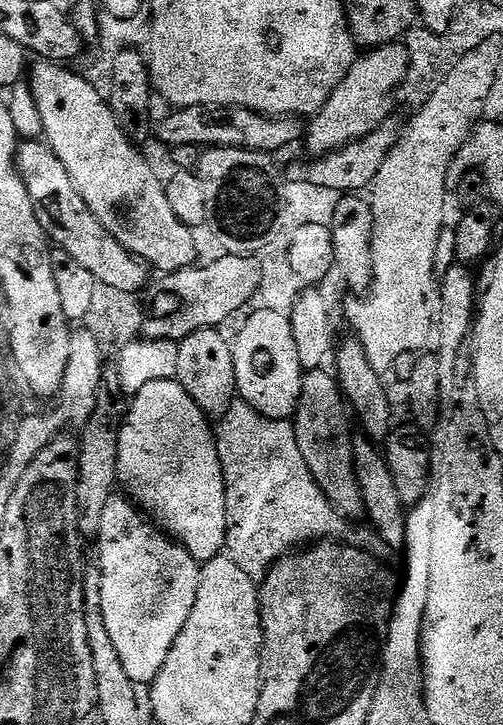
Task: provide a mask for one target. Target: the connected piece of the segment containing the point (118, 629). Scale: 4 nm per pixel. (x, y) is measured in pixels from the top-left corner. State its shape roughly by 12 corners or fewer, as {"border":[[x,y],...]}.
{"border":[[113,495],[100,613],[151,685],[200,593],[201,565]]}

